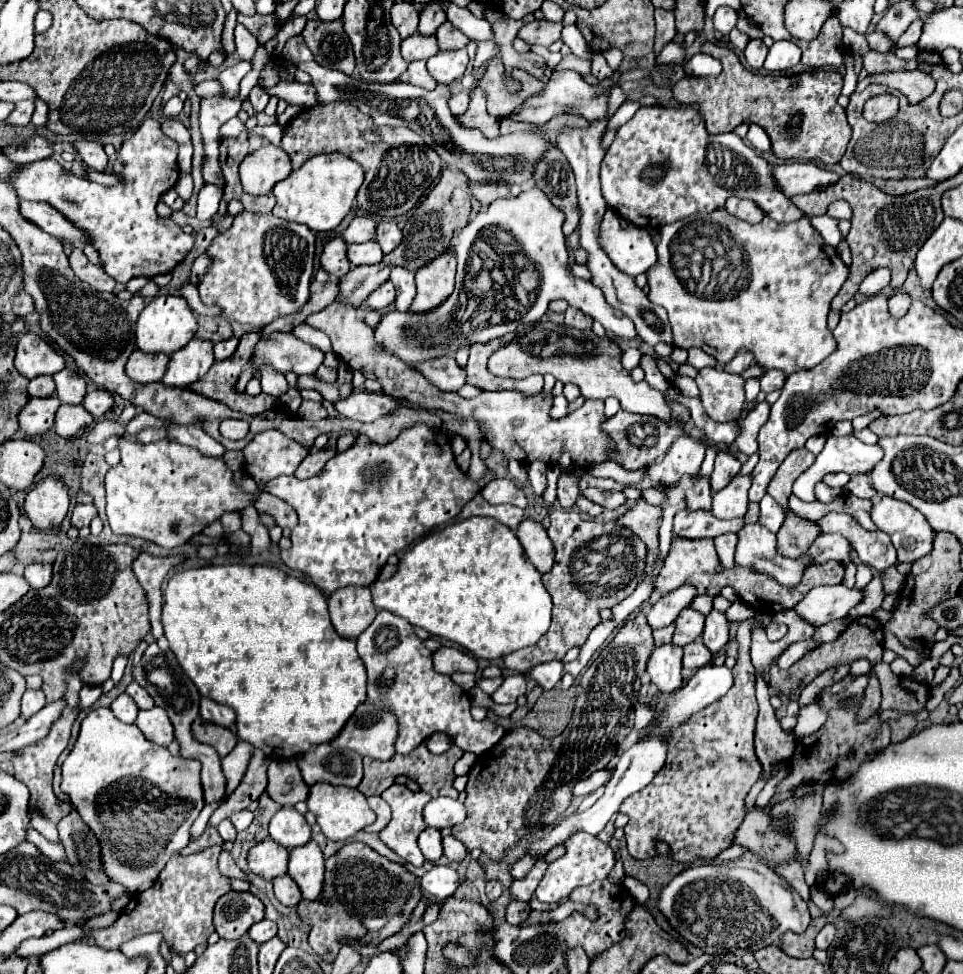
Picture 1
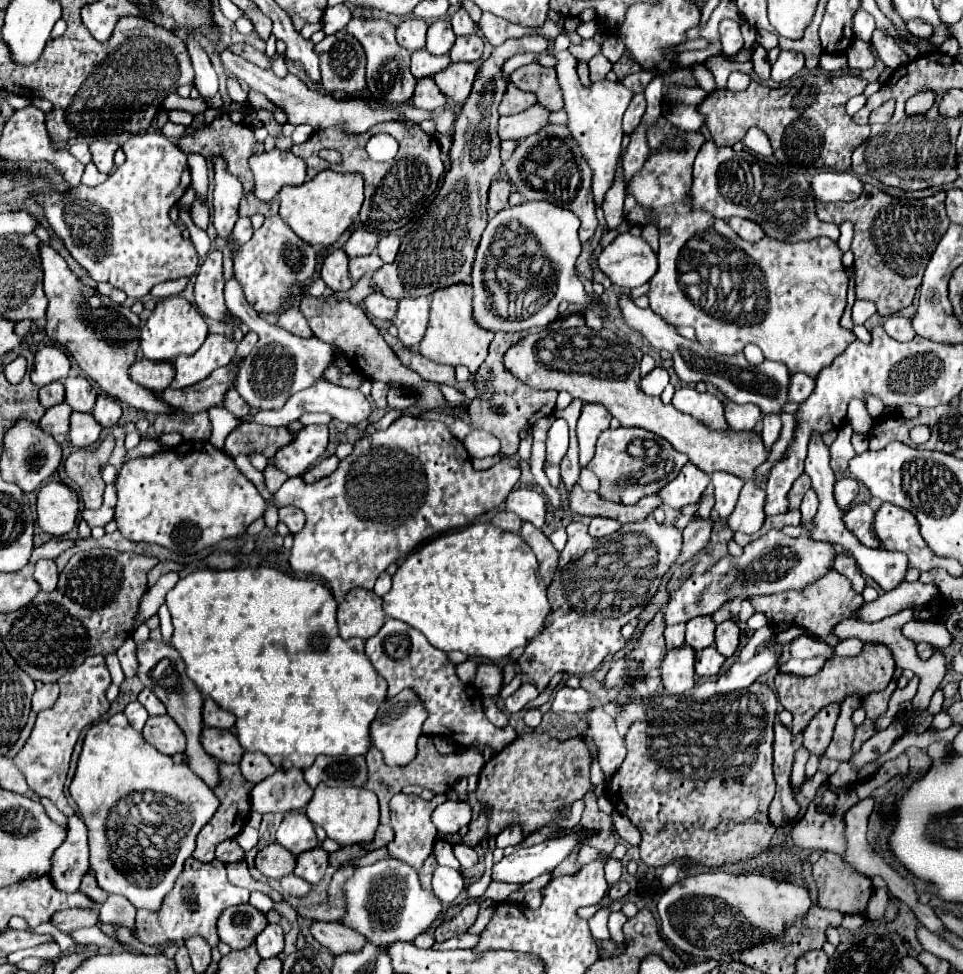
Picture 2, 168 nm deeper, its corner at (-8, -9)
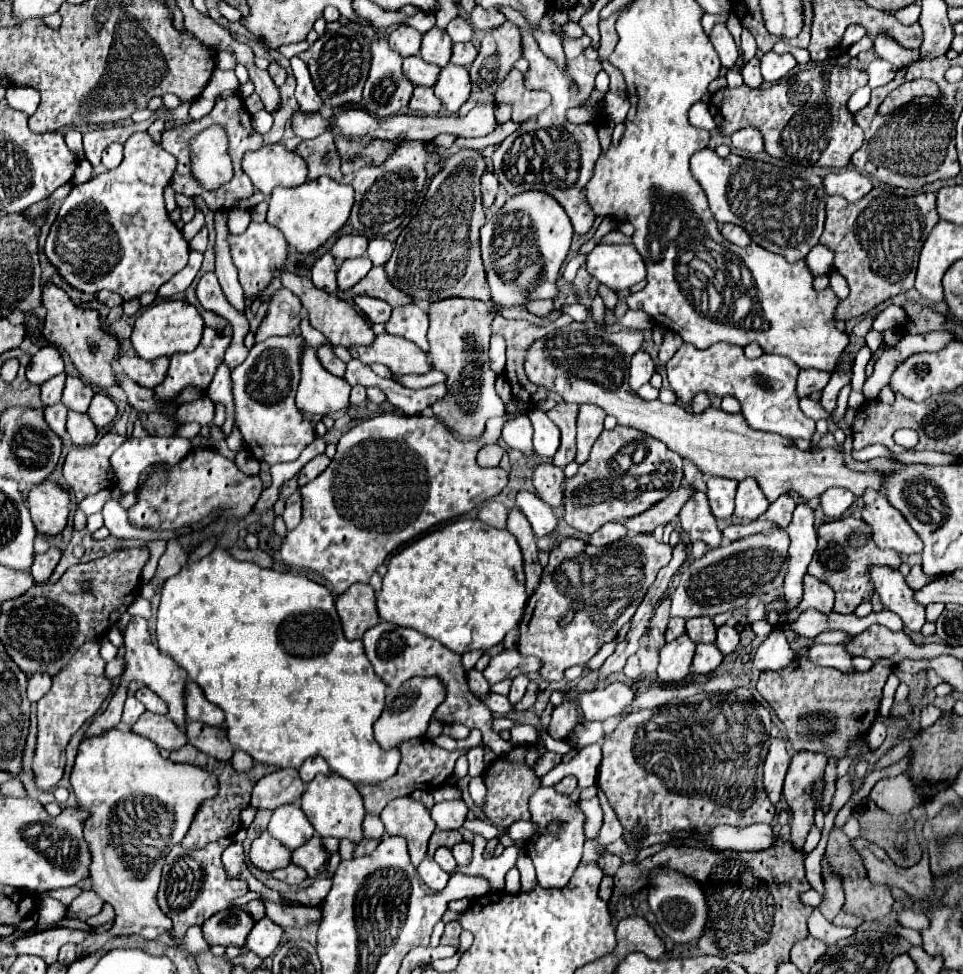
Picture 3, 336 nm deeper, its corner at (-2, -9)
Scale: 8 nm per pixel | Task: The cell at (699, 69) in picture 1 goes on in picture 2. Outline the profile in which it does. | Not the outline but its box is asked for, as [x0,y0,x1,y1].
[727,71,751,91]

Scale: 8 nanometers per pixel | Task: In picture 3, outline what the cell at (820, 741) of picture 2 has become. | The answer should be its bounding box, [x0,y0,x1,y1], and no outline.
[783,751,827,851]

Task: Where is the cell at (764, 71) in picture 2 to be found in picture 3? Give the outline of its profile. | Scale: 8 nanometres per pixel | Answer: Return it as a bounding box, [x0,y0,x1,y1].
[741,57,763,89]

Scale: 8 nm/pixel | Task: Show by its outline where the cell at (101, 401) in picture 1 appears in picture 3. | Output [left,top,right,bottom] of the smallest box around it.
[87,393,117,429]

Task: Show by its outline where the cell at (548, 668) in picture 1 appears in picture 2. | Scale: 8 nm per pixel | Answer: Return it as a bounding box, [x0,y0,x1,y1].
[551,685,593,713]

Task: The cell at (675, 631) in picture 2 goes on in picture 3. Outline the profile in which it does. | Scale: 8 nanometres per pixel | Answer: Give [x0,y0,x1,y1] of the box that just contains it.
[665,617,685,641]

